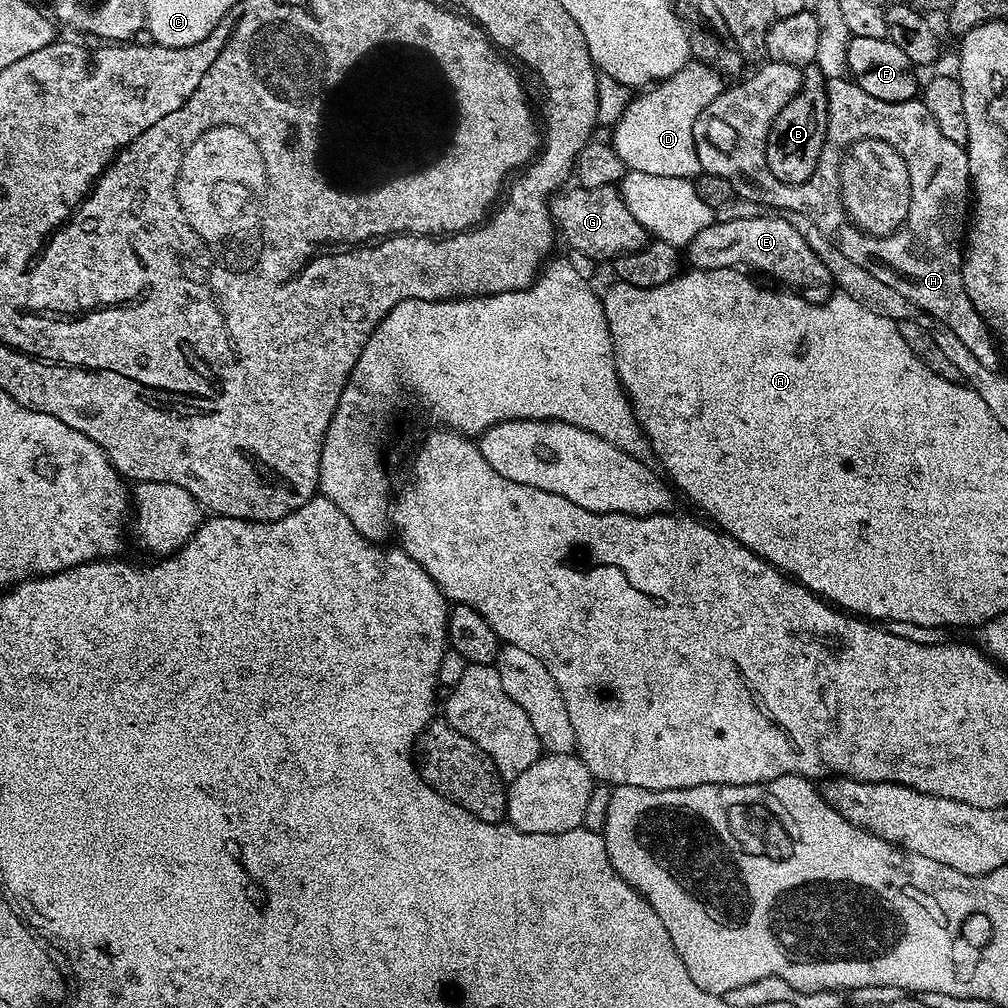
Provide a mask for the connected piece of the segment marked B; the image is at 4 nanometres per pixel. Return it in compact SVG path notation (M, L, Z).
M813 62L803 69L799 90L791 93L788 101L780 106L770 126L766 142L766 166L770 174L783 184L806 182L814 174L829 136L828 85L822 70Z

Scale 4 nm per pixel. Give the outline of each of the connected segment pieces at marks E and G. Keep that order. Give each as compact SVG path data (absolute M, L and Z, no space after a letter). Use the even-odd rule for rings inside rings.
M778 214L766 218L738 218L734 222L715 223L706 226L686 247L686 260L693 269L701 268L740 268L753 270L757 268L792 290L820 288L831 281L832 275L822 260L800 234ZM688 253L688 256L687 256ZM745 264L745 265L744 265ZM789 284L789 285L788 285Z
M607 184L601 188L572 187L561 191L550 204L552 219L559 235L562 240L565 240L565 245L568 248L582 250L582 254L586 254L588 259L593 262L599 262L599 260L608 262L617 256L621 256L623 252L636 252L639 248L643 248L645 244L649 243L650 233L635 220L634 215L624 204L620 192L613 185Z

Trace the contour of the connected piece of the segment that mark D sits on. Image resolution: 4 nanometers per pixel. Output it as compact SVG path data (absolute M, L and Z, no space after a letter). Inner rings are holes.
M689 62L673 76L641 91L641 96L633 95L626 110L610 128L610 143L625 169L686 180L701 175L694 146L694 122L698 122L698 114L702 114L725 87L725 81L715 68Z

